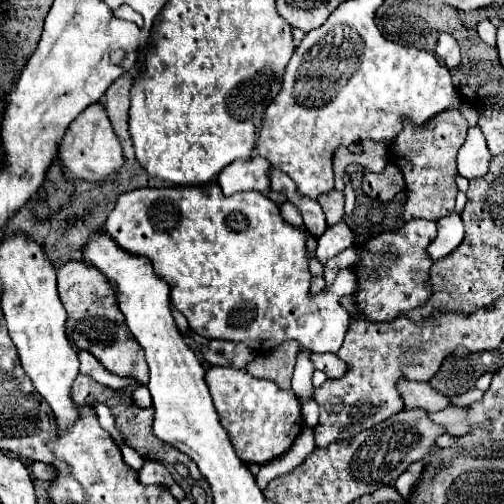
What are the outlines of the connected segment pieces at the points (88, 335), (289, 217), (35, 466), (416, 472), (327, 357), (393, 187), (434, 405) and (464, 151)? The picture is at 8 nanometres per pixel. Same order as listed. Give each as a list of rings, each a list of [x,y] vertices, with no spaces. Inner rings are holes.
[[[68,261],[58,269],[58,291],[60,301],[68,313],[66,335],[68,339],[88,353],[92,353],[108,371],[116,371],[120,377],[132,377],[140,385],[148,383],[148,365],[144,365],[144,355],[140,345],[132,335],[114,335],[114,331],[128,331],[124,315],[118,309],[112,287],[104,275],[86,261]]]
[[[284,203],[284,205],[280,205],[280,213],[282,213],[282,217],[290,223],[290,225],[294,225],[296,229],[306,229],[304,227],[304,223],[302,223],[302,215],[300,215],[300,211],[292,205],[292,203]]]
[[[32,463],[30,471],[32,471],[32,477],[40,479],[40,481],[52,481],[56,477],[56,469],[52,465],[44,465],[44,463]]]
[[[416,461],[416,463],[412,463],[412,465],[408,467],[408,471],[404,471],[404,475],[400,475],[400,479],[396,479],[394,487],[398,489],[398,493],[400,493],[404,499],[408,499],[408,497],[410,497],[412,487],[414,487],[414,485],[416,485],[416,481],[420,479],[422,467],[424,467],[424,463],[422,463],[422,461]]]
[[[312,353],[310,361],[314,363],[316,369],[324,371],[328,377],[338,379],[338,375],[346,373],[346,365],[342,359],[338,359],[334,353]]]
[[[388,163],[382,173],[364,173],[362,189],[368,197],[378,201],[390,201],[404,189],[404,175],[396,163]]]
[[[400,381],[400,395],[404,399],[406,409],[426,409],[426,411],[442,411],[442,407],[450,407],[452,403],[448,401],[448,397],[440,395],[438,391],[434,391],[428,383],[420,383],[420,381]]]
[[[472,127],[468,131],[466,143],[458,151],[458,173],[466,179],[482,177],[488,171],[490,163],[490,151],[486,147],[486,139],[478,127]]]

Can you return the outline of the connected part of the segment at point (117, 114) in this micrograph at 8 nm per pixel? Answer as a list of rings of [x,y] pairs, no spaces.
[[[122,75],[108,87],[104,95],[104,105],[108,111],[108,117],[112,121],[112,127],[120,139],[128,137],[128,107],[130,107],[130,87],[132,87],[132,75]]]

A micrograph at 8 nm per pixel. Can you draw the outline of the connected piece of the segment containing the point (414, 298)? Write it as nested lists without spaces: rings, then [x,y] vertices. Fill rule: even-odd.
[[[408,221],[400,229],[384,231],[364,245],[358,247],[358,261],[354,265],[354,273],[358,275],[356,291],[354,291],[354,311],[350,311],[350,319],[366,319],[366,321],[394,321],[398,315],[408,313],[426,303],[432,295],[432,287],[428,283],[432,259],[428,259],[428,243],[436,237],[434,221]]]

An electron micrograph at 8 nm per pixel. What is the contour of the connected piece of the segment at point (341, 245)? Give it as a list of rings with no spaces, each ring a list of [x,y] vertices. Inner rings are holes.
[[[340,221],[336,225],[330,225],[326,229],[326,233],[322,237],[318,237],[316,257],[320,259],[320,263],[326,263],[330,257],[338,255],[340,251],[344,251],[352,245],[354,245],[354,233],[344,221]]]

